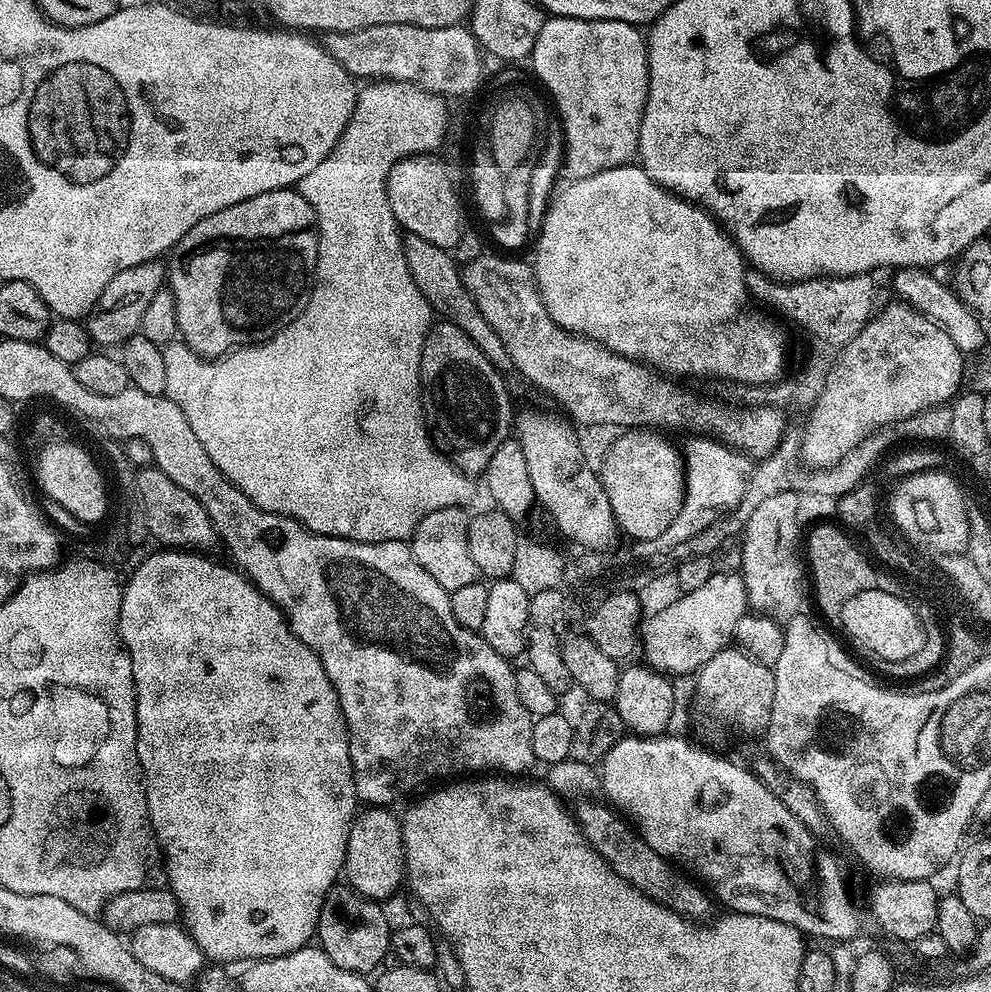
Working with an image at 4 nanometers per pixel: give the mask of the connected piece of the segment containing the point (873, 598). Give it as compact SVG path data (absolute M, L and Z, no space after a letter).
M869 586L866 590L862 590L862 594L854 594L854 598L850 598L850 602L846 602L846 606L840 608L839 627L844 627L844 632L856 644L861 644L868 652L873 652L880 660L891 662L893 660L905 660L910 658L910 654L918 654L916 644L920 642L920 628L916 628L916 616L912 616L912 612L908 612L908 608L904 608L904 604L900 604L899 598L894 598L891 594L880 591L877 586Z

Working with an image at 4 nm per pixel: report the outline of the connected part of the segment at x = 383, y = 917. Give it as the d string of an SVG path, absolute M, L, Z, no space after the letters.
M333 886L322 902L322 910L316 923L315 939L319 948L330 954L330 959L337 966L365 974L375 973L385 963L384 955L387 957L390 952L388 916L380 909L383 907L377 901L366 898L356 888L340 887Z

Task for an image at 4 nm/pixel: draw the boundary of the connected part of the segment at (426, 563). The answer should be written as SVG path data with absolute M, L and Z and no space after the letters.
M443 508L434 510L434 514L426 514L422 522L418 522L415 532L410 537L410 547L416 556L416 561L450 594L461 586L470 586L481 579L478 566L470 554L468 541L469 513L464 508Z

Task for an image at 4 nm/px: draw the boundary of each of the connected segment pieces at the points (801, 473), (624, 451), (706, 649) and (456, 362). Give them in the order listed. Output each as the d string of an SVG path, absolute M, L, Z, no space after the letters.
M941 406L939 408L931 408L930 410L922 410L918 414L914 414L910 418L906 418L902 422L890 422L886 426L882 426L878 430L874 430L862 442L858 442L858 446L854 446L854 450L850 450L850 454L846 454L838 463L832 468L809 468L800 458L800 441L792 434L785 435L784 439L780 441L778 447L766 457L763 457L753 467L752 476L748 480L746 486L746 494L742 494L742 502L740 507L729 512L718 522L710 522L710 526L706 526L706 530L702 530L699 534L694 534L694 538L690 538L690 542L681 542L679 546L674 546L671 555L676 558L687 558L689 556L712 556L717 550L718 546L725 542L726 539L737 539L744 531L746 517L754 514L754 510L758 510L759 504L766 498L771 498L774 494L782 494L783 492L794 492L808 496L832 496L831 498L839 498L842 494L846 494L850 490L854 490L858 485L865 483L869 479L868 471L887 454L891 448L893 450L899 449L899 444L908 445L923 445L923 440L944 440L947 441L951 434L951 414L952 409L948 406Z
M624 430L620 437L608 448L604 456L604 469L599 469L600 481L604 484L610 498L610 506L616 513L619 531L633 536L633 541L653 540L674 522L678 510L684 501L684 461L679 447L675 448L670 441L656 430Z
M713 572L706 586L683 593L666 610L649 615L643 621L643 659L649 668L662 673L669 672L673 677L684 676L687 672L695 674L706 662L710 662L710 658L714 658L714 654L718 654L718 650L729 647L736 635L738 622L749 612L748 591L743 575L740 572Z
M433 323L420 367L420 383L430 397L426 412L430 417L432 443L458 470L473 478L490 466L494 450L509 439L514 428L512 400L500 376L503 376L501 369L495 368L492 360L458 326Z

